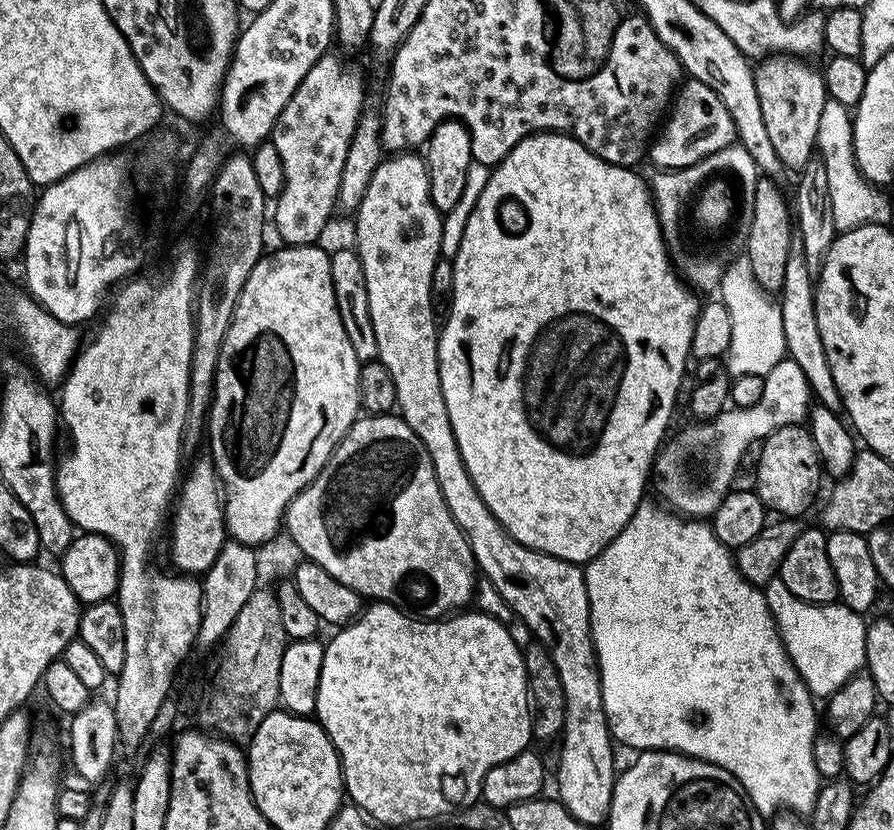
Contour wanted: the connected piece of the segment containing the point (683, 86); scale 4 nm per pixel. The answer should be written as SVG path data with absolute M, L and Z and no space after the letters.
M685 79L679 85L674 99L670 105L670 111L659 129L658 135L650 145L650 160L656 163L655 167L660 170L678 169L694 166L699 160L707 158L723 148L730 147L737 139L736 128L731 120L730 111L722 104L718 94L696 79Z

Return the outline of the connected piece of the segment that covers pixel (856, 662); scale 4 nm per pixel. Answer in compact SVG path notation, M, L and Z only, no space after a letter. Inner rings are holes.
M774 579L766 586L769 605L777 606L774 615L778 621L778 631L788 651L797 674L813 697L831 697L841 687L849 683L865 667L866 634L868 624L861 613L850 610L845 604L808 604L799 600L780 579Z

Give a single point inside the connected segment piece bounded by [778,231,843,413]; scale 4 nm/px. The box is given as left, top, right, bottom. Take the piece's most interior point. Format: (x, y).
(803, 341)

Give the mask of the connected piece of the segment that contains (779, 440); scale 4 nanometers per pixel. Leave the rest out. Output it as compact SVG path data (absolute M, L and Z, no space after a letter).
M791 424L774 430L759 445L760 457L756 460L754 491L765 509L780 518L800 518L816 500L820 488L822 465L814 446L811 431L804 424Z

